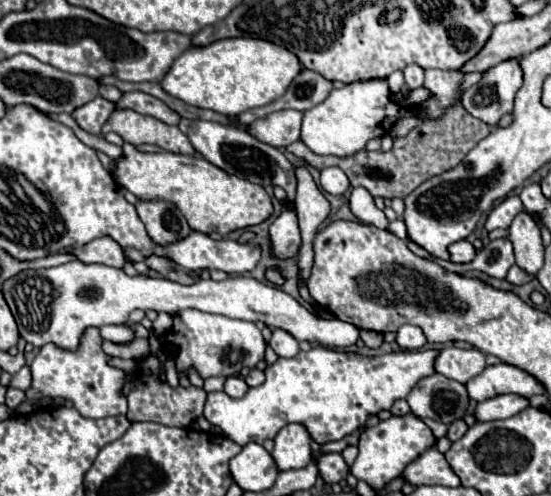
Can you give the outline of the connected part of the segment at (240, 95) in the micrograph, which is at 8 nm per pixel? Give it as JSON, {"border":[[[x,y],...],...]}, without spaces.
{"border":[[[243,37],[221,39],[207,47],[183,51],[163,77],[161,87],[171,97],[177,97],[189,105],[235,117],[247,109],[263,107],[279,99],[301,69],[303,65],[297,55],[271,41]]]}

